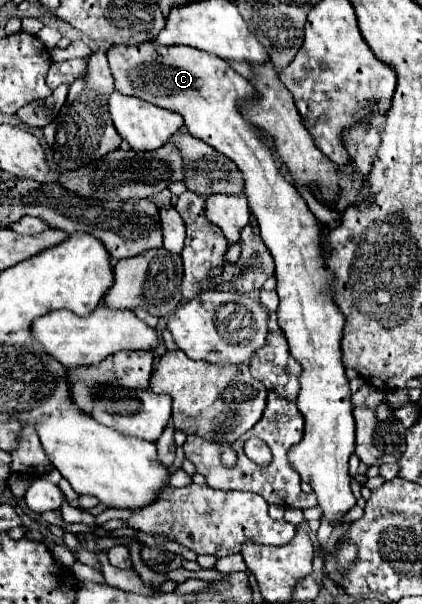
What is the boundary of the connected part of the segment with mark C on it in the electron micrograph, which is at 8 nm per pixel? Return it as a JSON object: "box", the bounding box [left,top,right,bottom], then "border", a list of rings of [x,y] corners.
{"box":[107,42,357,572],"border":[[[153,42],[137,46],[117,44],[107,52],[107,60],[119,92],[181,114],[191,136],[233,160],[243,174],[249,208],[259,222],[261,240],[275,262],[279,326],[287,336],[291,354],[303,366],[297,406],[305,416],[305,432],[301,442],[291,448],[289,460],[301,480],[311,484],[317,506],[333,528],[337,570],[345,572],[357,560],[357,548],[345,536],[347,524],[339,522],[335,516],[345,514],[357,502],[351,492],[349,476],[349,456],[355,450],[355,422],[351,414],[349,380],[341,364],[339,348],[345,318],[333,304],[329,292],[331,276],[325,268],[317,220],[297,188],[283,178],[265,132],[243,118],[241,104],[255,96],[255,88],[225,60],[191,46],[159,46]]]}

